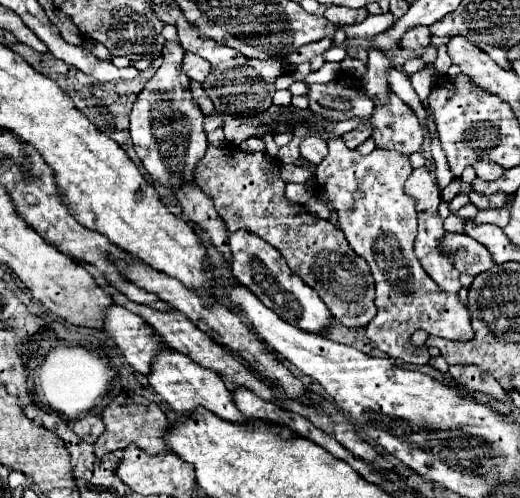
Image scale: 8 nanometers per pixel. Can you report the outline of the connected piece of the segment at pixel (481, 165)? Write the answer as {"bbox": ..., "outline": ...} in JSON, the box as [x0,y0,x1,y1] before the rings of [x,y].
{"bbox":[472,160,504,180],"outline":[[[478,160],[472,164],[472,168],[476,170],[476,176],[482,180],[496,180],[496,178],[500,178],[500,174],[504,174],[504,168],[496,166],[496,162],[490,162],[490,160],[486,160],[486,162]]]}

